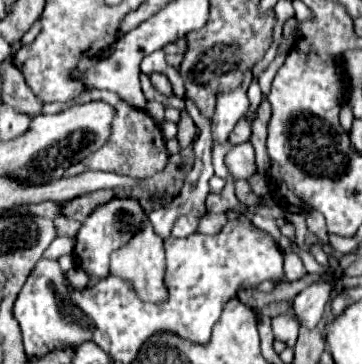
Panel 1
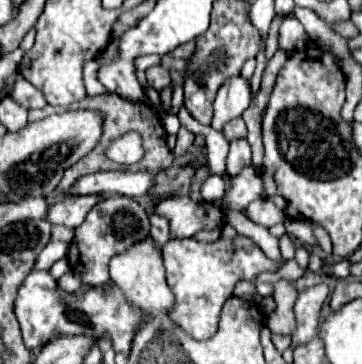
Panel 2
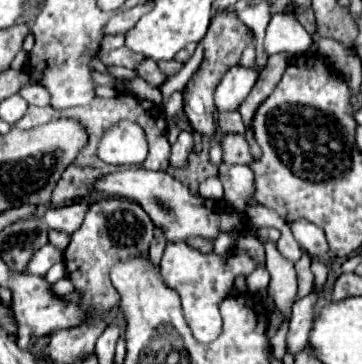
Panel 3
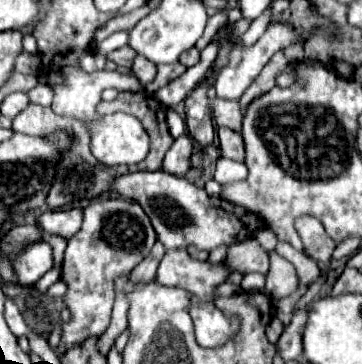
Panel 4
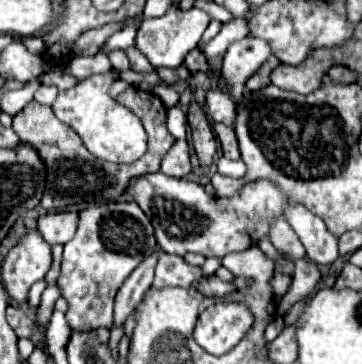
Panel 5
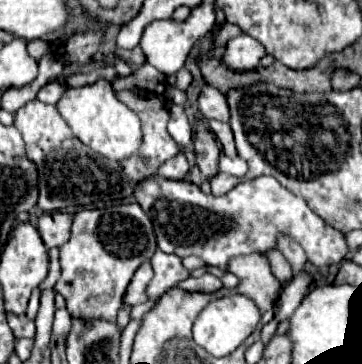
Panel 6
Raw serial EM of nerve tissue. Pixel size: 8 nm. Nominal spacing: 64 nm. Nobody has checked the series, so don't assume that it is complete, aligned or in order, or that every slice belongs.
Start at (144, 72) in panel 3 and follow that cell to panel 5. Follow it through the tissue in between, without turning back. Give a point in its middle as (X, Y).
(139, 64)

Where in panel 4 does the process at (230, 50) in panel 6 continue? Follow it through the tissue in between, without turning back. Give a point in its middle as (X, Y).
(245, 62)

